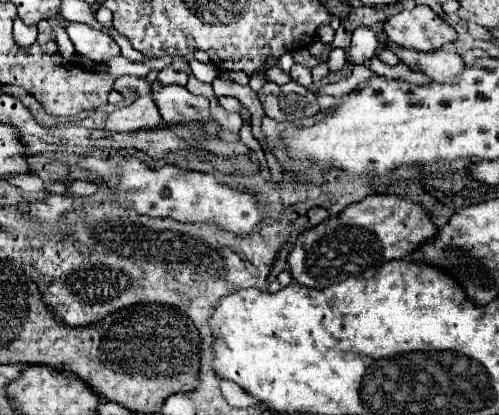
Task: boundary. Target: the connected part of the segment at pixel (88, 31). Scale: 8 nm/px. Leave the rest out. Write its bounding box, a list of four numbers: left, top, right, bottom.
[67,22,119,62]

